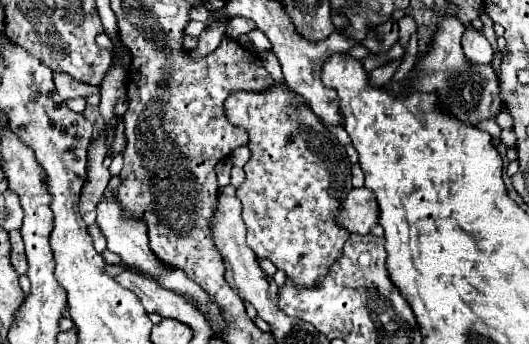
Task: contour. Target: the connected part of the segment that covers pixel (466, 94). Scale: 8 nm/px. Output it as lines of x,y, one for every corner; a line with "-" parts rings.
444,16
440,20
438,32
432,38
430,50
424,54
418,66
418,76
412,82
410,90
422,90
432,92
436,90
440,96
440,108
448,110
458,120
476,126
480,120
496,116
500,112
500,82
492,66
484,64
470,64
466,56
462,54
460,36
464,32
464,26
458,18

